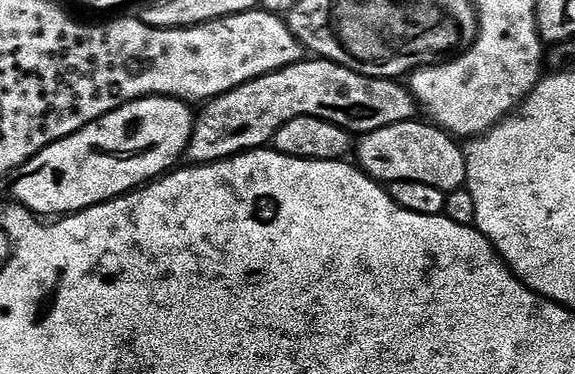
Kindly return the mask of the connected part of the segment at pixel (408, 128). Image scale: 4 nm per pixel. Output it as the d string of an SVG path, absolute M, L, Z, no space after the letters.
M421 119L391 123L391 127L379 127L379 131L362 133L356 138L355 153L356 149L356 164L362 173L369 174L374 181L427 183L430 187L439 187L439 191L446 195L453 195L457 188L465 185L467 163L458 138Z

